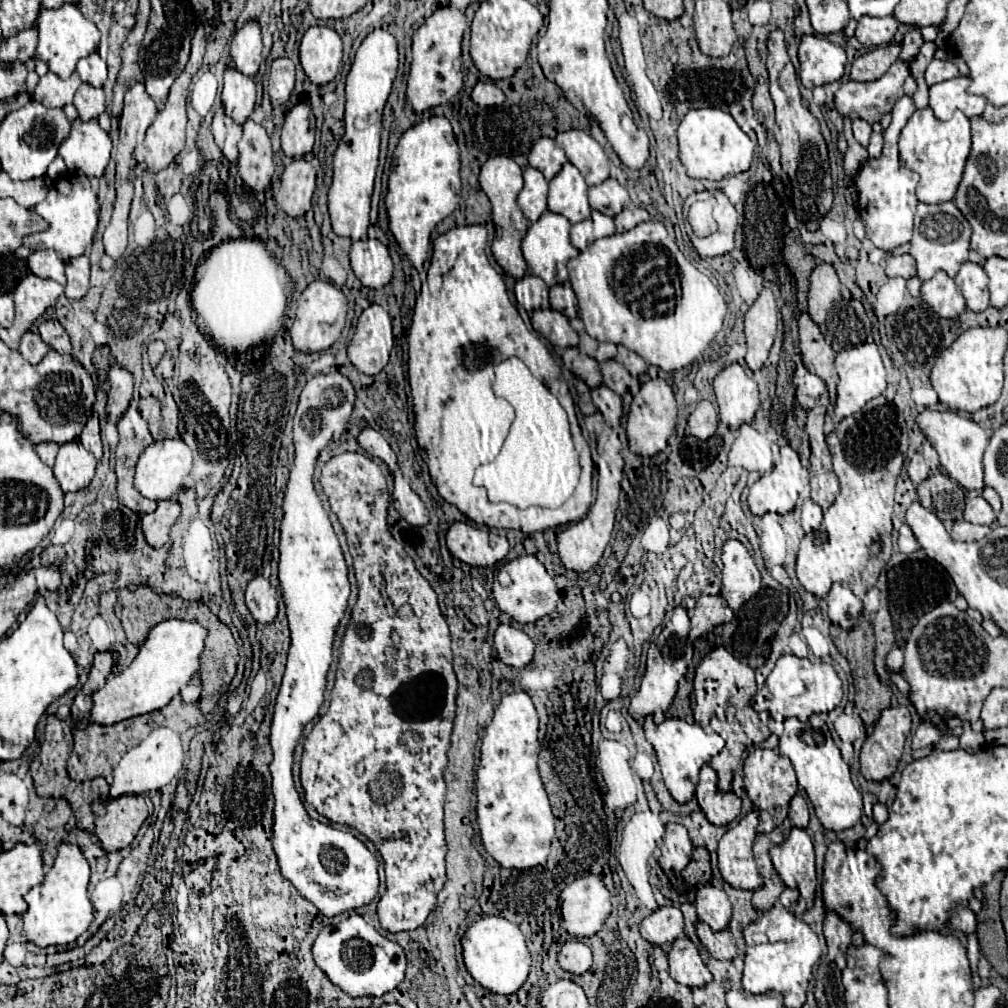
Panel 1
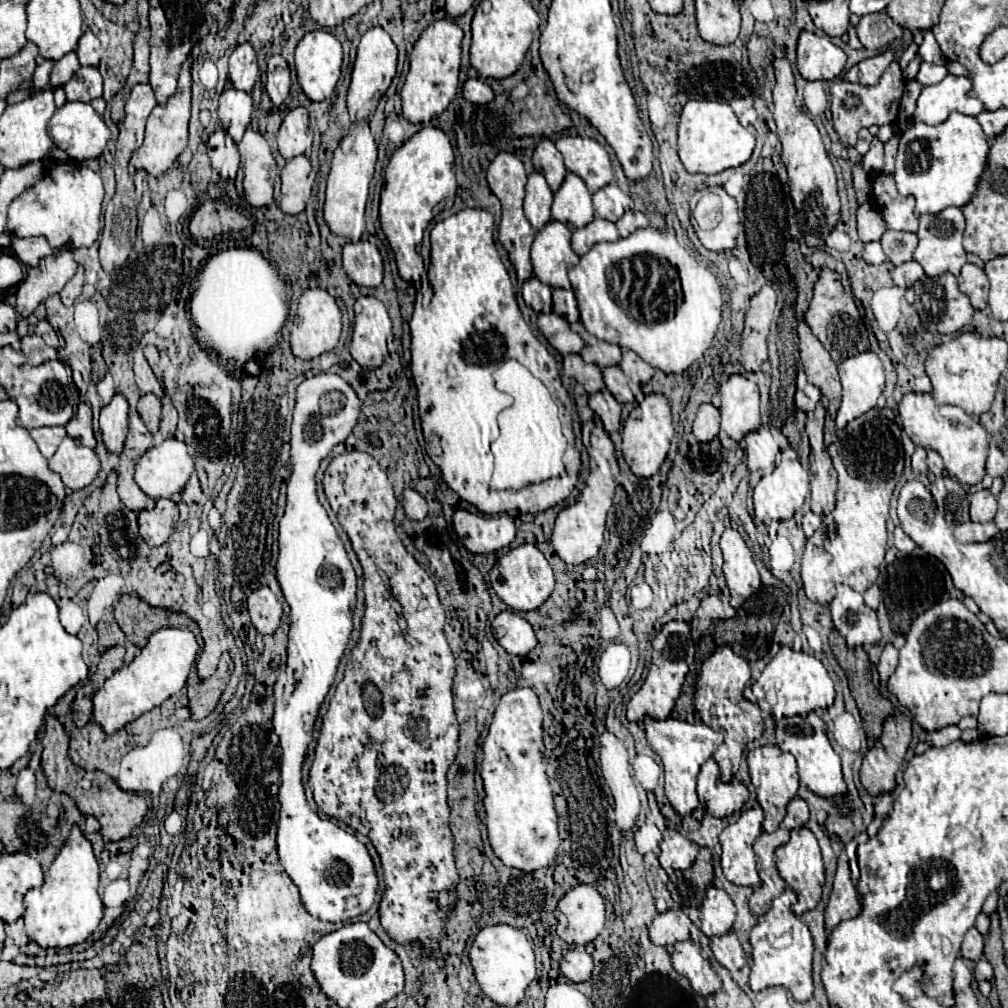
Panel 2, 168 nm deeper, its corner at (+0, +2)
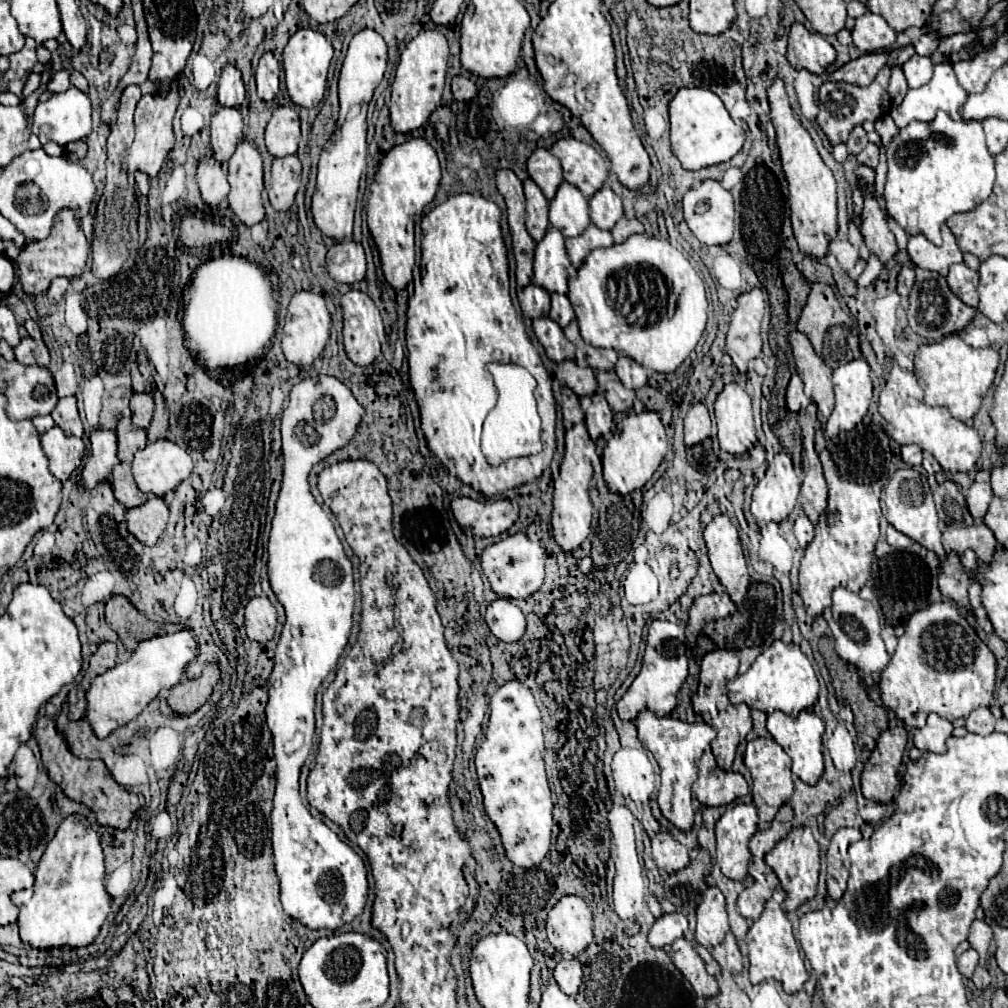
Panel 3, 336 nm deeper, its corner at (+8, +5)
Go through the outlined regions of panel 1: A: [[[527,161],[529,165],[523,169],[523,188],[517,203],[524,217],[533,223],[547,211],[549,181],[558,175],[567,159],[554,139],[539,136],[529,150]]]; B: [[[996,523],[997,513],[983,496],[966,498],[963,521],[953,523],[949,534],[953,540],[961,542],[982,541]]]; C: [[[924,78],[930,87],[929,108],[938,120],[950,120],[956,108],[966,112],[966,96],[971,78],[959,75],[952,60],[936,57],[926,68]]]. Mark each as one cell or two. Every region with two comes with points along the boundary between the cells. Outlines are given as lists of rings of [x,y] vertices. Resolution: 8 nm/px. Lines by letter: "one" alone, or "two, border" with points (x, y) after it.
A: two, border (528, 165), (535, 167), (548, 181)
B: two, border (963, 521), (985, 524), (990, 527)
C: two, border (959, 75), (943, 81), (928, 86)

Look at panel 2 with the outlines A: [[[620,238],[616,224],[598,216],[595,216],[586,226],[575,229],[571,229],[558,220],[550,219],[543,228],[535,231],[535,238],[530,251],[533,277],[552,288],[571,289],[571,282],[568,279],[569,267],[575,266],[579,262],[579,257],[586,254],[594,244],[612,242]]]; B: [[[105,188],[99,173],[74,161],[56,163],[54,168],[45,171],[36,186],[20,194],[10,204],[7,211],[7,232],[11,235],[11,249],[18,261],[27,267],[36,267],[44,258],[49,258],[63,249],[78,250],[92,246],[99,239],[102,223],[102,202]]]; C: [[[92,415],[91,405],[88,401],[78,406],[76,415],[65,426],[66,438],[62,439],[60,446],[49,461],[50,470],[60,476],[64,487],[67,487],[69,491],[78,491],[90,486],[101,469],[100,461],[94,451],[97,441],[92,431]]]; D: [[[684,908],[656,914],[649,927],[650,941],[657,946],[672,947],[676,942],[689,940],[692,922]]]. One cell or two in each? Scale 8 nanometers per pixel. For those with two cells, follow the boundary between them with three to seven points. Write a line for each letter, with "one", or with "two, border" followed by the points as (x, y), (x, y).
A: two, border (573, 229), (570, 236), (570, 246), (571, 250), (578, 257)
B: two, border (11, 236), (42, 236), (56, 251)
C: two, border (67, 435), (80, 443), (93, 449)
D: one

